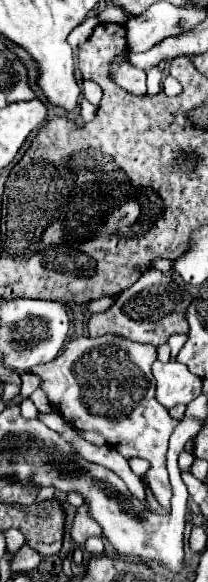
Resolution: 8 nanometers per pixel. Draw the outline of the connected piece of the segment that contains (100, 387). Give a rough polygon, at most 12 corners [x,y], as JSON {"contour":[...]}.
{"contour":[[74,338],[34,366],[78,430],[144,458],[170,508],[168,438],[154,398],[156,346]]}

